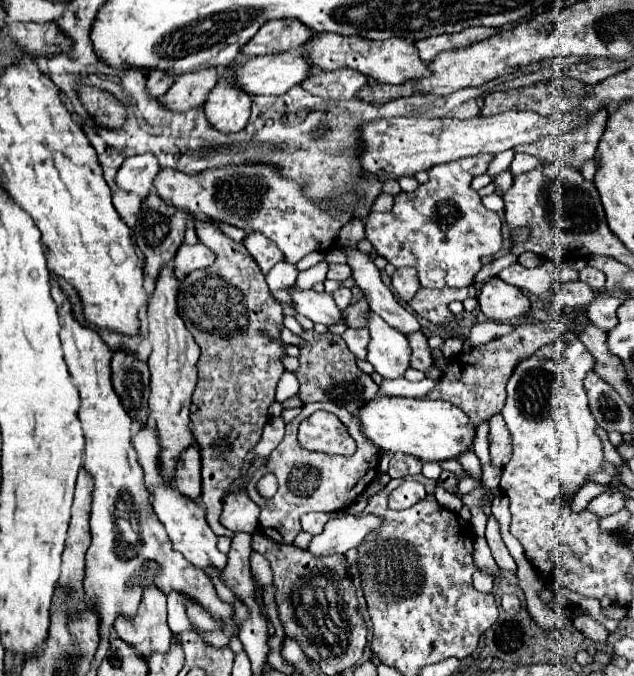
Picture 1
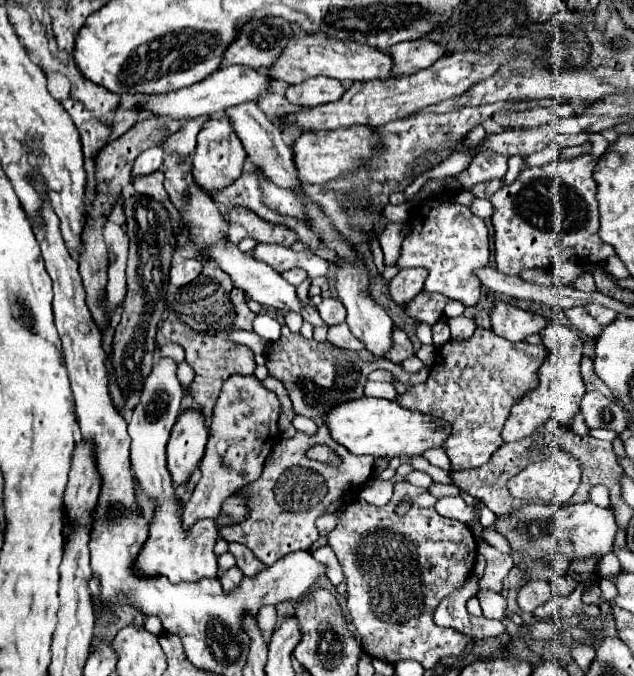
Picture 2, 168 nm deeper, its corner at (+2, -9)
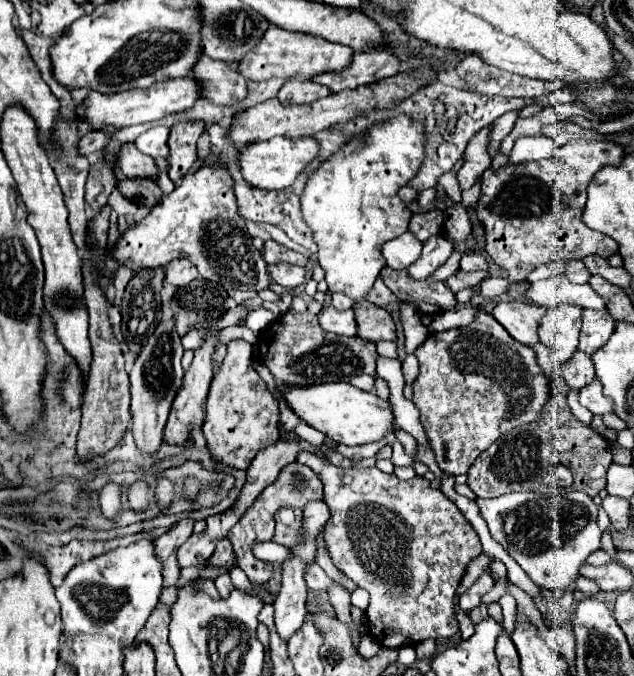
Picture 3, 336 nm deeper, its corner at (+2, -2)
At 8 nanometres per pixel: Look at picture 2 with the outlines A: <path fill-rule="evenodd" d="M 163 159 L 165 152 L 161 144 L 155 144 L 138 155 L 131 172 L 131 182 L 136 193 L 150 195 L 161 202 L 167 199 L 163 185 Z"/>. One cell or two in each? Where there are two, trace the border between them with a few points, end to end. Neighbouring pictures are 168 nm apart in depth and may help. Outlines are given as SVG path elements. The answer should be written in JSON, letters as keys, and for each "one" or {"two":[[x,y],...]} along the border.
{"A":{"two":[[161,169],[147,174],[133,177]]}}

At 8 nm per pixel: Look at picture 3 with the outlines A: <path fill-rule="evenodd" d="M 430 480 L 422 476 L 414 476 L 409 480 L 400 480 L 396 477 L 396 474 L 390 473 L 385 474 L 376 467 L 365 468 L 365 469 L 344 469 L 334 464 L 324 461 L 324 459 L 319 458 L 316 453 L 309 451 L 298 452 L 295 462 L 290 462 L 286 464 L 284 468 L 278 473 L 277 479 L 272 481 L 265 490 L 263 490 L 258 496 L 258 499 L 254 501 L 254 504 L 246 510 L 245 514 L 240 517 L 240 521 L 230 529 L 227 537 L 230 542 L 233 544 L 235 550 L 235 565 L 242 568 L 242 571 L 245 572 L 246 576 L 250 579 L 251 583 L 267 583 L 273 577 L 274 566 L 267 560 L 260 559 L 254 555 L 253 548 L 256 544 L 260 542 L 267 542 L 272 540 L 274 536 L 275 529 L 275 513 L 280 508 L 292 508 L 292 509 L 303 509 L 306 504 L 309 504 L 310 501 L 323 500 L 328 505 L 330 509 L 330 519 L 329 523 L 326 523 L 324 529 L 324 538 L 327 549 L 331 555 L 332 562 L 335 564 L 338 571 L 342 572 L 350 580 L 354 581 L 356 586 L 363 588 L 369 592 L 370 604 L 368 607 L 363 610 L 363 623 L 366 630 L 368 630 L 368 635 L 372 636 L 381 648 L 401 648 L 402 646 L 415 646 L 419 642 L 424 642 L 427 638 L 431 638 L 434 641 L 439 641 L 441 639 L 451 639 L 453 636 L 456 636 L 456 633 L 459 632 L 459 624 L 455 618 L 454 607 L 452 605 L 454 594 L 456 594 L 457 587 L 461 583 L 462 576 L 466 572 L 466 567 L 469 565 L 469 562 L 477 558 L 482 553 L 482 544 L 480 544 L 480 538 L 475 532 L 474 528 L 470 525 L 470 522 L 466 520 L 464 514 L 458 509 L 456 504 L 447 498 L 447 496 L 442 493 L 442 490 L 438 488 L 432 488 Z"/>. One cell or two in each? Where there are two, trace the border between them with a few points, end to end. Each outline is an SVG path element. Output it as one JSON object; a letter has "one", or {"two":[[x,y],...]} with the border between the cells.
{"A":{"two":[[296,461],[304,463],[317,475],[322,483],[323,499]]}}

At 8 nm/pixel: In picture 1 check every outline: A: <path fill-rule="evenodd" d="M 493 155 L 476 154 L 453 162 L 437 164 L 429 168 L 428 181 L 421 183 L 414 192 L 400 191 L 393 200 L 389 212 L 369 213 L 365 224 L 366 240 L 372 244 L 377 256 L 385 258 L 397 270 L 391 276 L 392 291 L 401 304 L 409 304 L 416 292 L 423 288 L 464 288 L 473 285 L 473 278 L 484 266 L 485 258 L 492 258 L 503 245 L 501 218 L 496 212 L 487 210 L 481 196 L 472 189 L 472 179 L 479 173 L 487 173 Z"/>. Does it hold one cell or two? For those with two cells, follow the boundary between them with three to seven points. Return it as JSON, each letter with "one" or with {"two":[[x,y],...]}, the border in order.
{"A":{"two":[[397,269],[404,266],[413,268],[416,271],[416,277],[421,286]]}}

